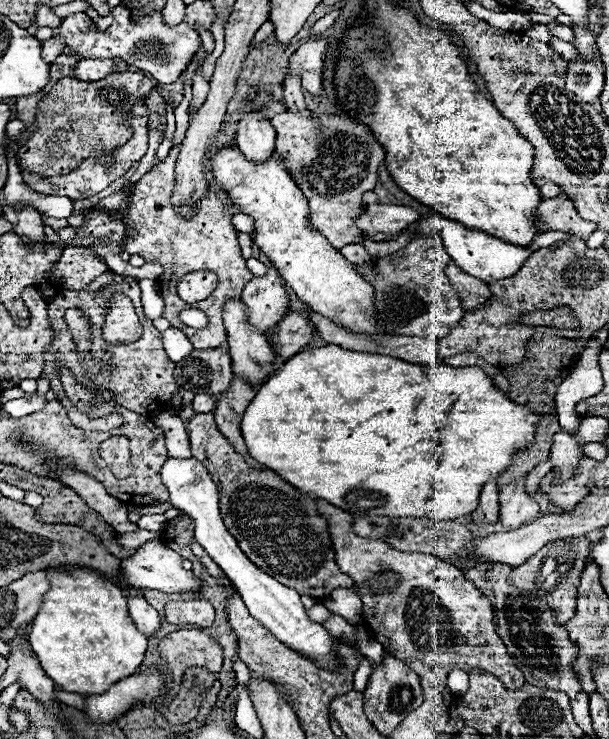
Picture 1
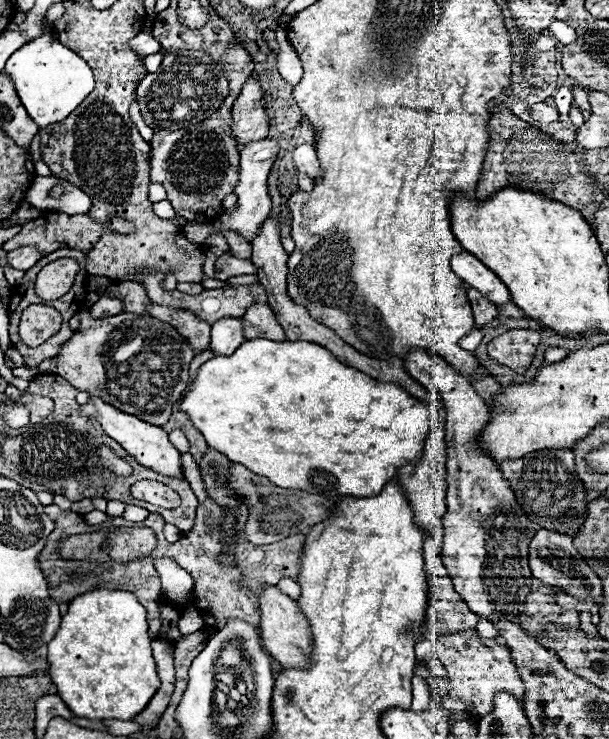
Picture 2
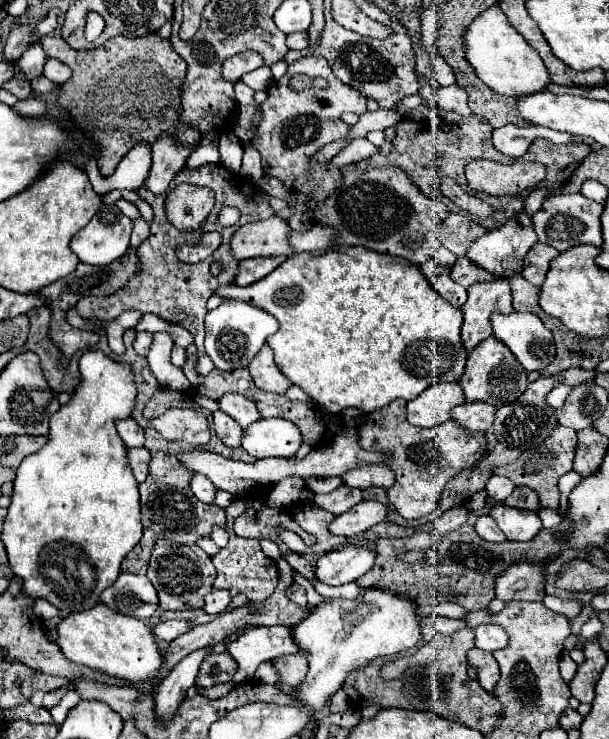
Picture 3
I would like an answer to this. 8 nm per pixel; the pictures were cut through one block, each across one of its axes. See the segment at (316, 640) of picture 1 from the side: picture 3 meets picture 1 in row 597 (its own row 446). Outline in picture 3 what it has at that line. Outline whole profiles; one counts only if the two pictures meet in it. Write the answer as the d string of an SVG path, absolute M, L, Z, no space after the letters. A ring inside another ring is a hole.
M260 418L242 432L242 448L258 460L270 456L294 456L300 444L300 430L284 418Z

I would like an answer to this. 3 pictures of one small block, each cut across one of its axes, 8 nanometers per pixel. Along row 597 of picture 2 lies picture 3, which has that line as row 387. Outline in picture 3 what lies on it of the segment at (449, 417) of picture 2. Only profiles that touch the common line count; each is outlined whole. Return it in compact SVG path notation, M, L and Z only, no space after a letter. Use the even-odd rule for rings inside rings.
M490 336L468 354L466 370L458 384L462 386L466 402L486 402L486 404L494 404L494 408L502 408L510 402L516 402L524 394L524 390L528 388L528 376L526 370L518 366L514 354L510 354L510 350L502 346L502 342Z

